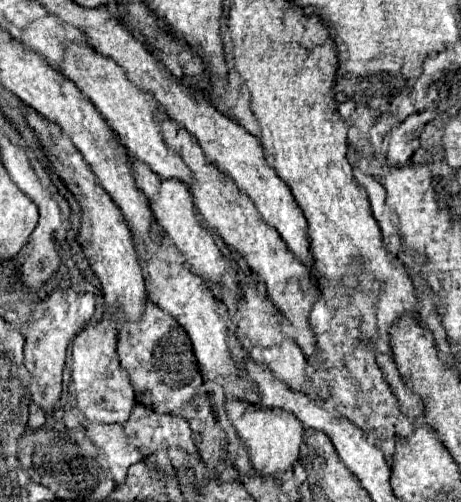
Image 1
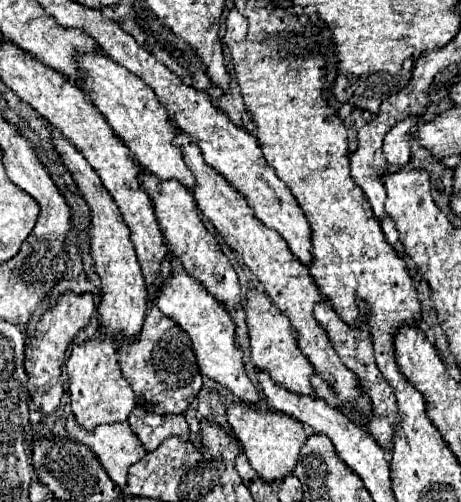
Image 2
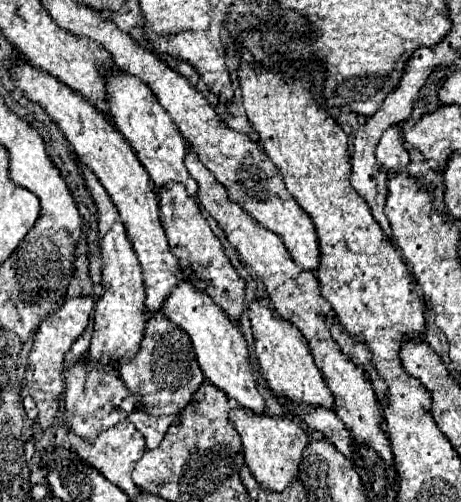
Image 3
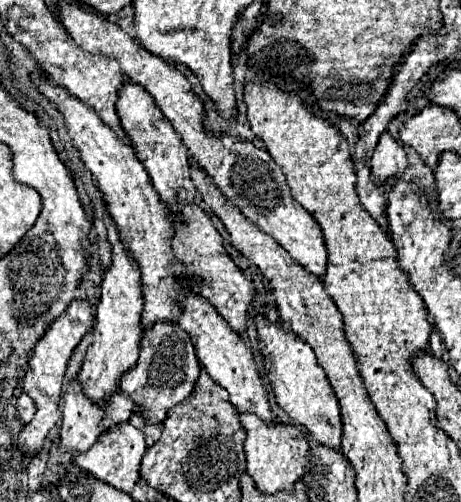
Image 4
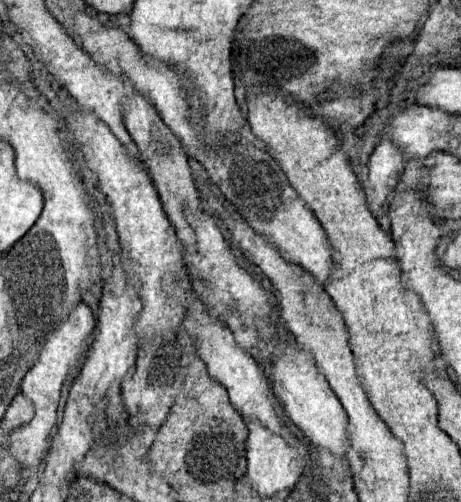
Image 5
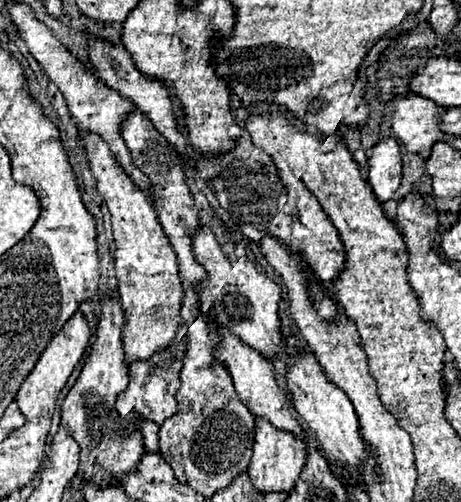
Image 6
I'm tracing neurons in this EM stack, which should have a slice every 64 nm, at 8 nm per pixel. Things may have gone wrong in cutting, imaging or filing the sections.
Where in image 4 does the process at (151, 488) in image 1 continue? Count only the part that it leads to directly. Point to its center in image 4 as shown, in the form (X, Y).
(199, 461)

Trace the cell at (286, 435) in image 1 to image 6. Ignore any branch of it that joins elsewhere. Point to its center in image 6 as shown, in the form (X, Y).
(276, 461)

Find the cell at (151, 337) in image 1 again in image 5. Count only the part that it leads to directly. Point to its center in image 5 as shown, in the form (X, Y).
(148, 396)

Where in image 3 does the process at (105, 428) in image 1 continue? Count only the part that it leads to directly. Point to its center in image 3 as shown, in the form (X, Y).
(115, 454)

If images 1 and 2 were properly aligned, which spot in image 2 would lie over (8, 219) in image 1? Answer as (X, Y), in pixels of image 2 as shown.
(8, 219)

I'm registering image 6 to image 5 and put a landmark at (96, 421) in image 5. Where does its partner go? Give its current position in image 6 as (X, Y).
(91, 429)

